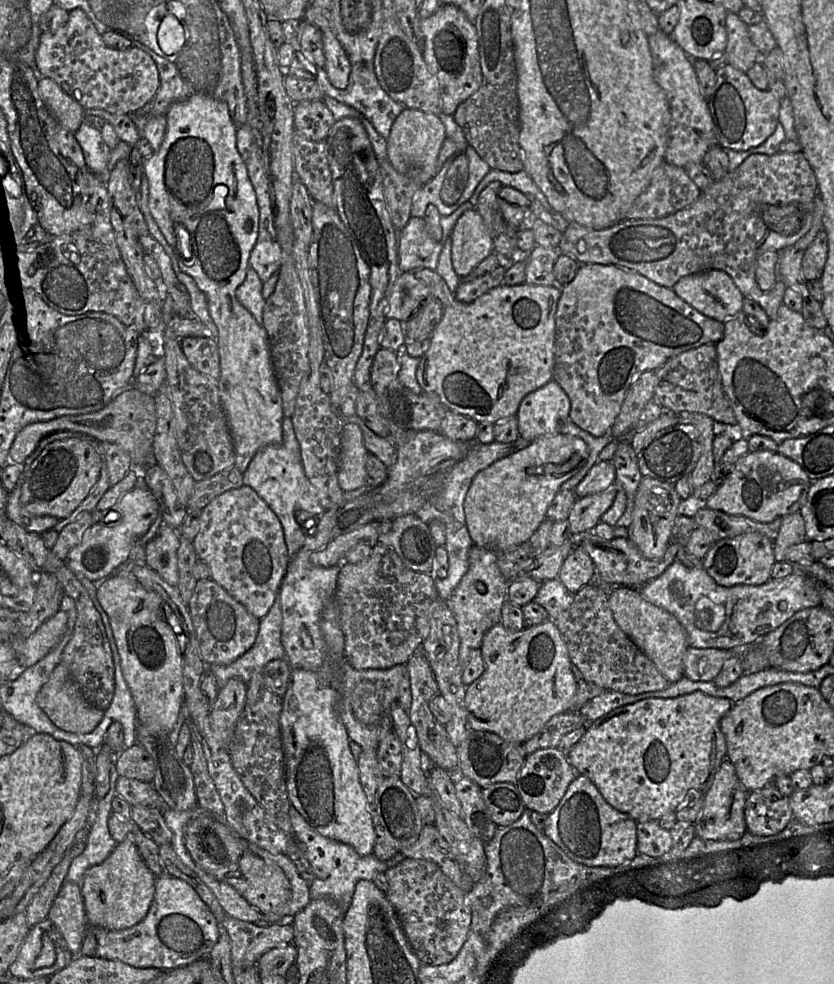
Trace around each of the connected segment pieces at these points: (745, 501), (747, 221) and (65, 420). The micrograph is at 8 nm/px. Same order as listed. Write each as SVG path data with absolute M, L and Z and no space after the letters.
M748 451L734 464L724 482L706 500L706 507L758 522L772 522L800 511L813 480L794 460L771 451Z
M779 151L772 155L753 153L749 155L735 170L729 171L722 179L714 181L710 187L701 191L699 197L692 204L665 217L639 220L625 219L618 224L615 224L603 230L592 230L578 223L568 222L567 228L562 233L561 240L558 244L558 250L563 254L573 257L580 265L615 265L623 270L637 272L653 281L654 283L658 284L659 286L664 286L667 288L672 288L678 280L690 274L709 269L720 269L725 271L732 278L734 284L744 297L748 297L757 302L765 311L769 319L774 319L777 316L780 305L783 303L786 284L783 281L777 281L771 290L761 290L755 279L756 259L760 254L767 250L781 252L781 250L795 244L807 233L811 227L813 219L814 198L816 196L816 193L818 193L818 183L816 176L802 151L794 153Z
M133 383L122 389L105 407L100 410L79 414L61 414L25 426L15 437L9 451L9 459L23 464L37 449L40 441L52 432L63 430L85 433L99 441L112 442L125 449L135 468L145 470L157 464L153 452L156 430L156 410L154 395L141 391Z

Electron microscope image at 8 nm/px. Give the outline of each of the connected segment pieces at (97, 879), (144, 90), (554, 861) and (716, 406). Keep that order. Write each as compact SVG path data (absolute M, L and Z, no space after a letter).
M131 837L117 843L104 862L90 867L85 872L81 882L88 926L123 930L141 922L153 901L156 879Z
M84 10L69 11L68 22L55 32L42 32L35 53L35 69L40 76L53 78L84 109L103 109L114 114L131 115L154 100L160 86L157 65L145 51L130 47L116 50L108 47L102 35Z
M525 808L521 816L512 824L497 826L493 838L484 847L485 873L472 889L465 893L465 904L471 911L470 930L483 936L487 944L497 951L502 949L525 925L579 887L625 869L657 862L655 857L637 853L630 861L619 866L586 866L577 863L548 838L543 830L532 823L531 812Z
M703 344L671 357L655 372L658 379L653 400L663 411L700 413L709 416L717 424L737 428L736 416L723 390L715 344Z

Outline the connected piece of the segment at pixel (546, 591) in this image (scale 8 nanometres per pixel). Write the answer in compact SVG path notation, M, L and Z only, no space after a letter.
M558 578L543 581L533 599L534 602L546 609L549 619L552 621L568 610L573 600L574 594L570 593Z

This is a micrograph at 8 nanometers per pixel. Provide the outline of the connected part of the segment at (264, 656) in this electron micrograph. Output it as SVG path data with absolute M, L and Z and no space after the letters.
M278 594L267 615L260 619L259 632L253 646L231 664L208 665L207 671L212 671L220 689L232 678L241 679L248 684L252 676L263 672L270 661L286 658L281 640L282 622Z

